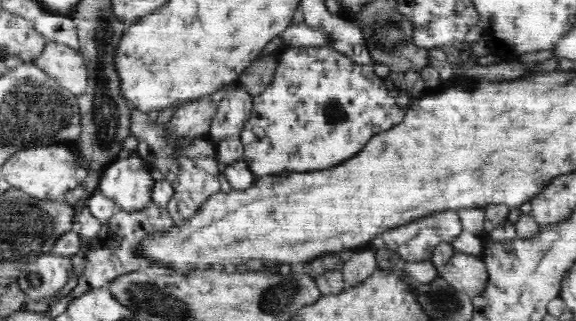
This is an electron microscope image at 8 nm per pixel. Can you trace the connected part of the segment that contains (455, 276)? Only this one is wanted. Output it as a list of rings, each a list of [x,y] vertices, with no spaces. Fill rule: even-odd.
[[[455,252],[451,259],[440,268],[440,277],[451,288],[463,292],[473,299],[486,290],[489,272],[486,261],[482,256]]]

